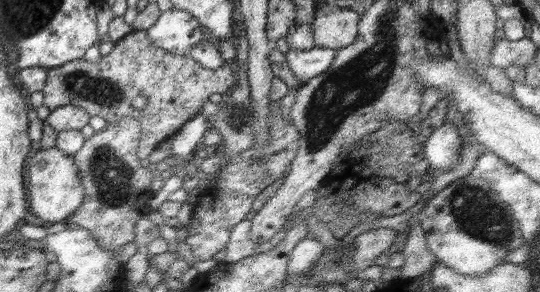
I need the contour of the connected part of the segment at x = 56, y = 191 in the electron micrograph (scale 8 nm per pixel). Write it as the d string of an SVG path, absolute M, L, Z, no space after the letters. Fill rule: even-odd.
M54 147L35 152L35 156L29 160L27 174L31 185L31 213L42 222L63 222L85 203L86 191L83 191L79 166L75 165L74 158L63 150Z

